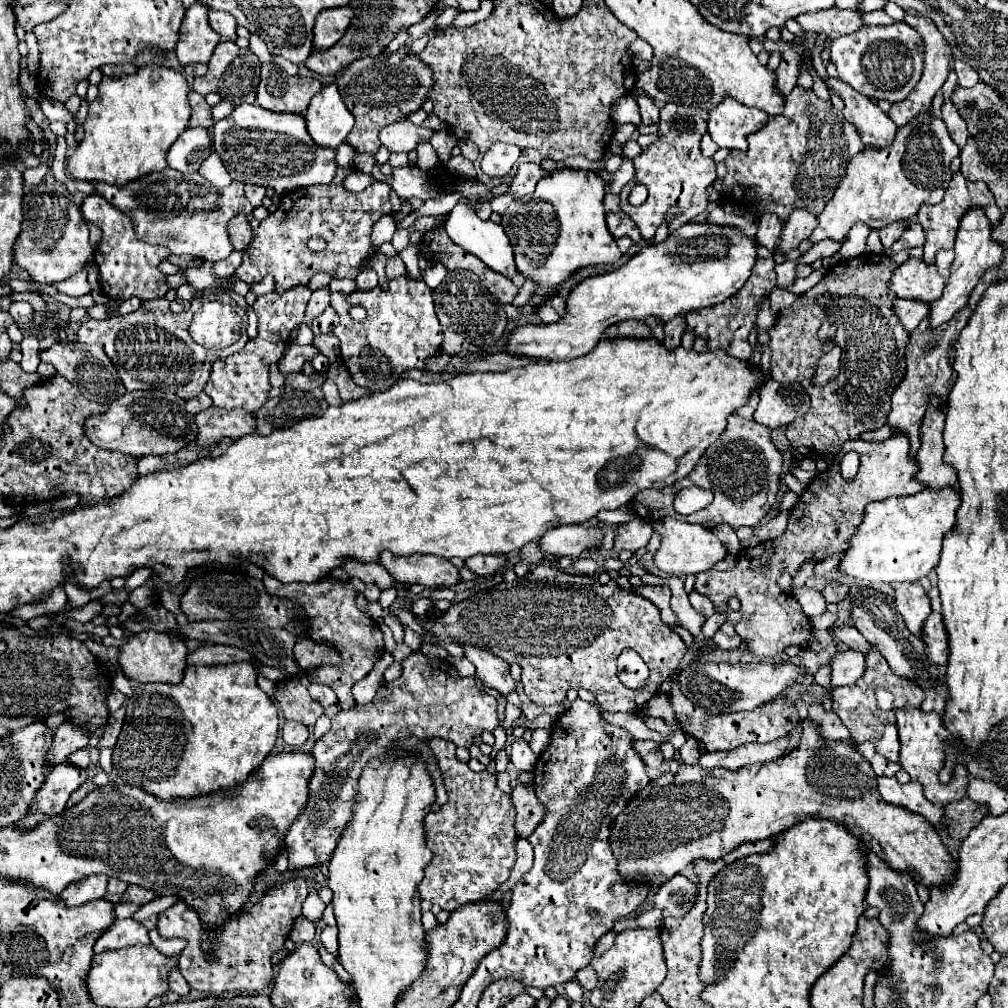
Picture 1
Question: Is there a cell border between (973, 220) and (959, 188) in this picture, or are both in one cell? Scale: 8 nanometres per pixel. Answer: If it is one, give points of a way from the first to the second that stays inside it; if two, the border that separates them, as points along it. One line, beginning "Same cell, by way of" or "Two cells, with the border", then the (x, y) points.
Two cells, with the border (953, 250), (962, 217), (969, 210), (973, 210), (976, 207), (983, 210), (983, 214), (986, 214), (988, 221), (990, 221), (991, 228)

